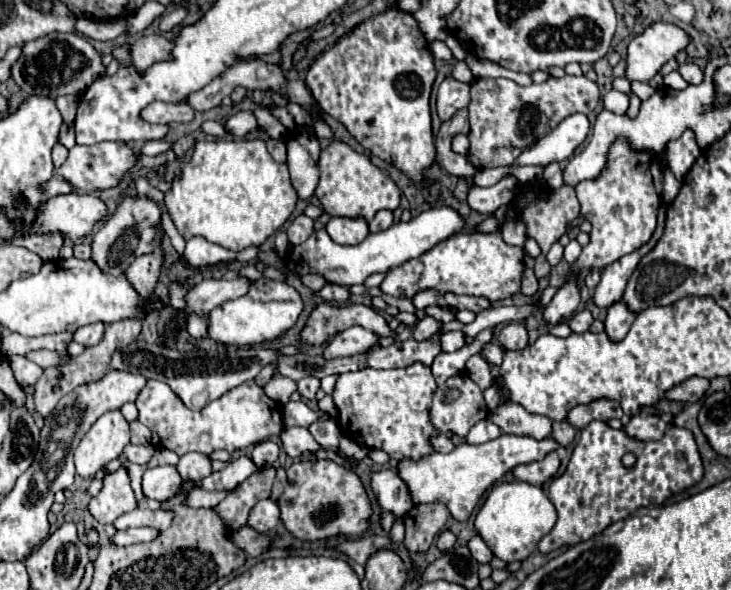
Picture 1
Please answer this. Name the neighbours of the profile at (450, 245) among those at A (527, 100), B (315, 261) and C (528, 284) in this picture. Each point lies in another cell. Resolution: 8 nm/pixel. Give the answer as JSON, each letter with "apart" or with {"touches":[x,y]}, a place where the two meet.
{"A":"apart","B":{"touches":[422,253]},"C":{"touches":[521,278]}}

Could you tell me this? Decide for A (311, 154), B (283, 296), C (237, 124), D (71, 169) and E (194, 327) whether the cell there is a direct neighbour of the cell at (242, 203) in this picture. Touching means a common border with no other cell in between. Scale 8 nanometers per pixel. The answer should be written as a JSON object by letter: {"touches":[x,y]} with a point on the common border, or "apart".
{"A":{"touches":[290,180]},"B":"apart","C":{"touches":[235,138]},"D":"apart","E":"apart"}

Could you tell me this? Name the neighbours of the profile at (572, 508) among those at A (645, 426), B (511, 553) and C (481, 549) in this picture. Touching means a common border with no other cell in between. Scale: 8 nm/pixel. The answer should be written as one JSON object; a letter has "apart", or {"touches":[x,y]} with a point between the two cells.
{"A":{"touches":[643,440]},"B":{"touches":[555,522]},"C":"apart"}

